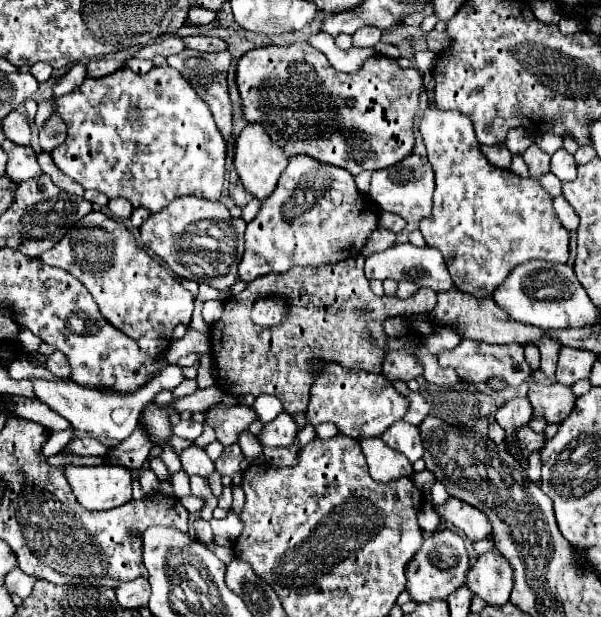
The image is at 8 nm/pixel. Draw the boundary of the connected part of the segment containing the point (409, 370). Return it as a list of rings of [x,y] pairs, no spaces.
[[[391,351],[387,353],[383,361],[383,377],[393,381],[411,381],[417,379],[423,373],[423,367],[417,363],[417,357],[411,357],[409,353]]]

